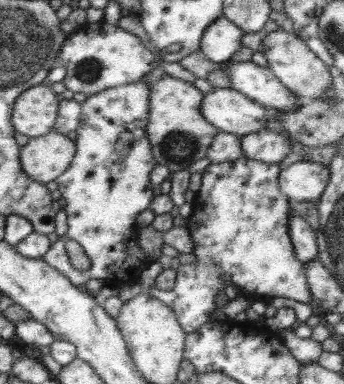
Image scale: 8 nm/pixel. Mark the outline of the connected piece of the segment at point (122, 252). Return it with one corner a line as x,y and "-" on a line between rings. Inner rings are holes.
139,80
80,98
81,116
80,123
75,129
75,156
63,174
54,180
62,197
65,198
66,204
63,209
68,216
68,230
59,238
60,243
52,244
43,256
49,266
56,268
75,286
86,284
91,278
97,278
109,287
120,288
125,283
138,282
141,271
152,262
158,261
158,258
150,260
139,246
138,230
141,227
136,223
137,216
149,208
154,197
149,173
156,162
146,133
151,110
149,93
150,84
-
67,240
76,240
83,247
85,254
91,259
89,270
83,272
70,263
63,244

